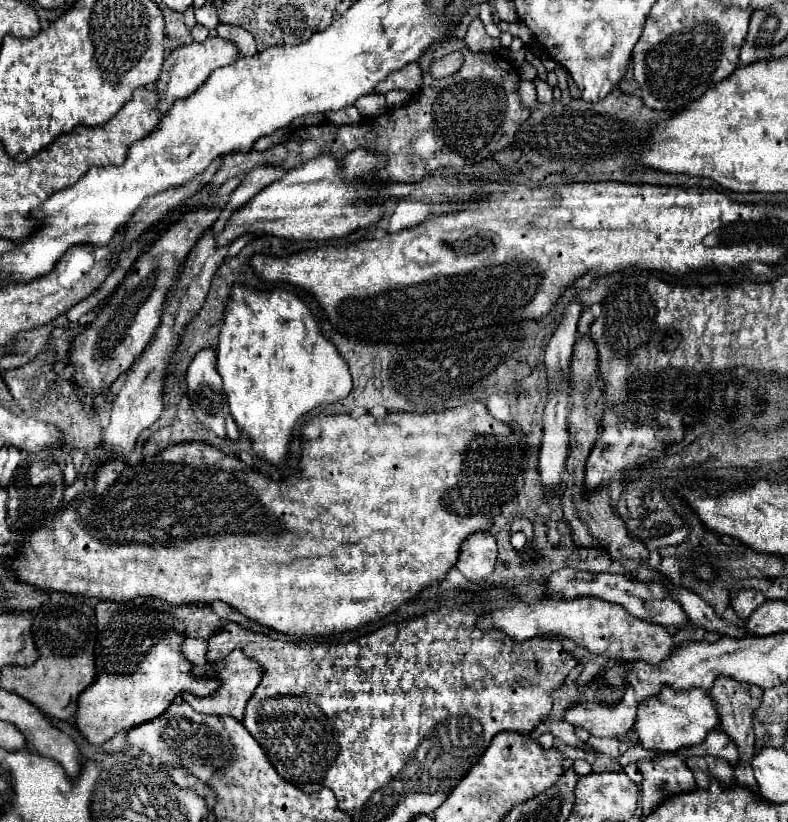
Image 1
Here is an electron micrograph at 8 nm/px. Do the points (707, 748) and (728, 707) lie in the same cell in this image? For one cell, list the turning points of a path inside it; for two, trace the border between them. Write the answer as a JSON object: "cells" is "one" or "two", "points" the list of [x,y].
{"cells":"two","points":[[720,729],[732,738],[732,741],[734,741],[735,746],[738,746],[739,754],[741,754],[741,760]]}

